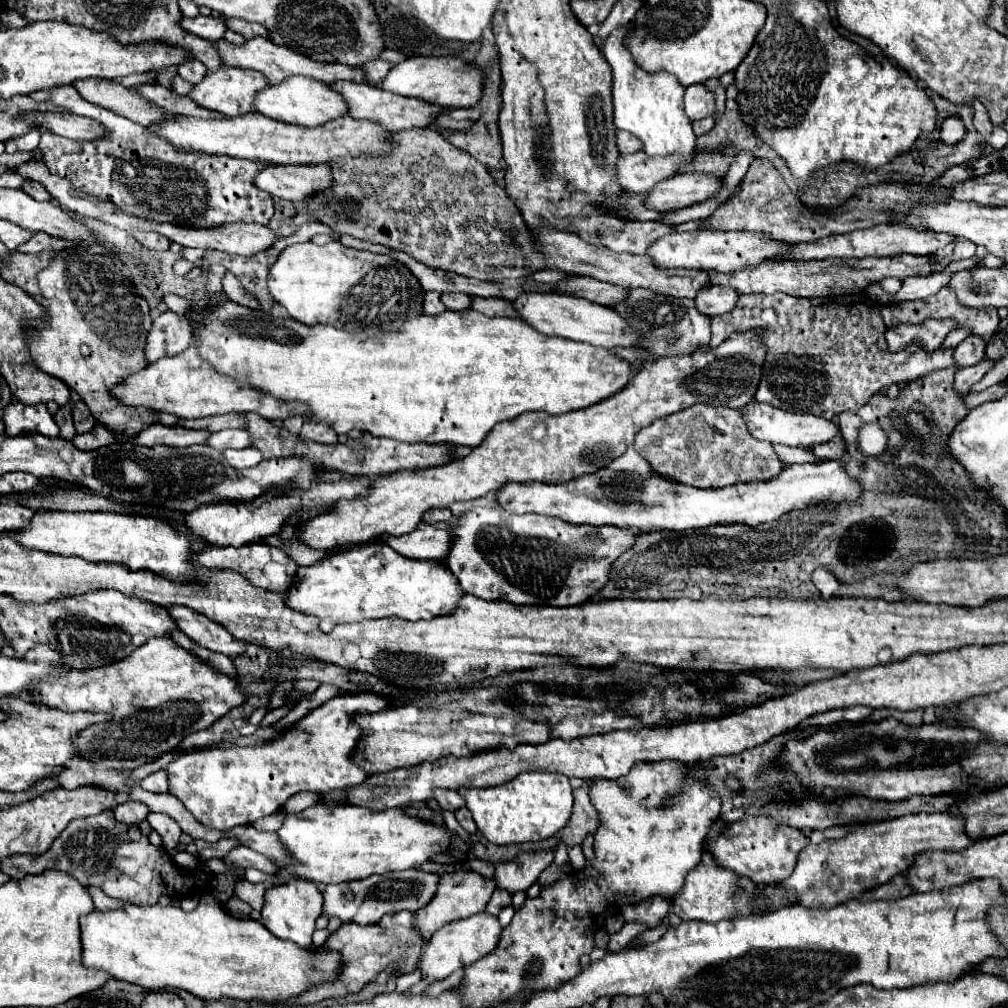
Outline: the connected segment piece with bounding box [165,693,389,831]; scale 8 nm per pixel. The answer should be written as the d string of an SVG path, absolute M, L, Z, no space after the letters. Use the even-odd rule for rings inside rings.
M343 693L327 701L325 705L309 711L291 731L277 737L271 743L255 747L209 747L189 751L177 757L165 767L169 775L169 793L185 803L185 807L201 819L201 823L213 829L233 829L237 825L251 825L253 821L279 811L285 801L299 791L329 793L333 789L345 789L365 781L367 773L353 761L353 749L361 739L361 727L353 721L357 713L377 713L389 705L387 697L377 693Z

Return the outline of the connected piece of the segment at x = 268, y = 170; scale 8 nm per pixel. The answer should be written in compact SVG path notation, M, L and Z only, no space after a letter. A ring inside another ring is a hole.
M269 165L255 175L253 183L273 197L305 201L313 191L329 187L331 175L327 165Z

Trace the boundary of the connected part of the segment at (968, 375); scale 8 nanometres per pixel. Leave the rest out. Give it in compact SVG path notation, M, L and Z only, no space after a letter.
M983 359L983 361L979 361L979 363L973 365L973 367L965 367L965 369L957 371L957 373L955 373L955 389L957 389L961 395L965 395L965 393L969 391L969 387L971 387L973 383L977 383L979 379L983 379L983 375L985 375L987 371L991 371L997 363L999 363L999 359Z

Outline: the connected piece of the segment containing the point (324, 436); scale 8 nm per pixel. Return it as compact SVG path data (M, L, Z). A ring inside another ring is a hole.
M303 423L303 427L305 427L305 439L303 439L303 429L301 429L301 433L299 433L301 441L323 443L323 445L337 443L337 433L331 427L325 427L325 423Z

